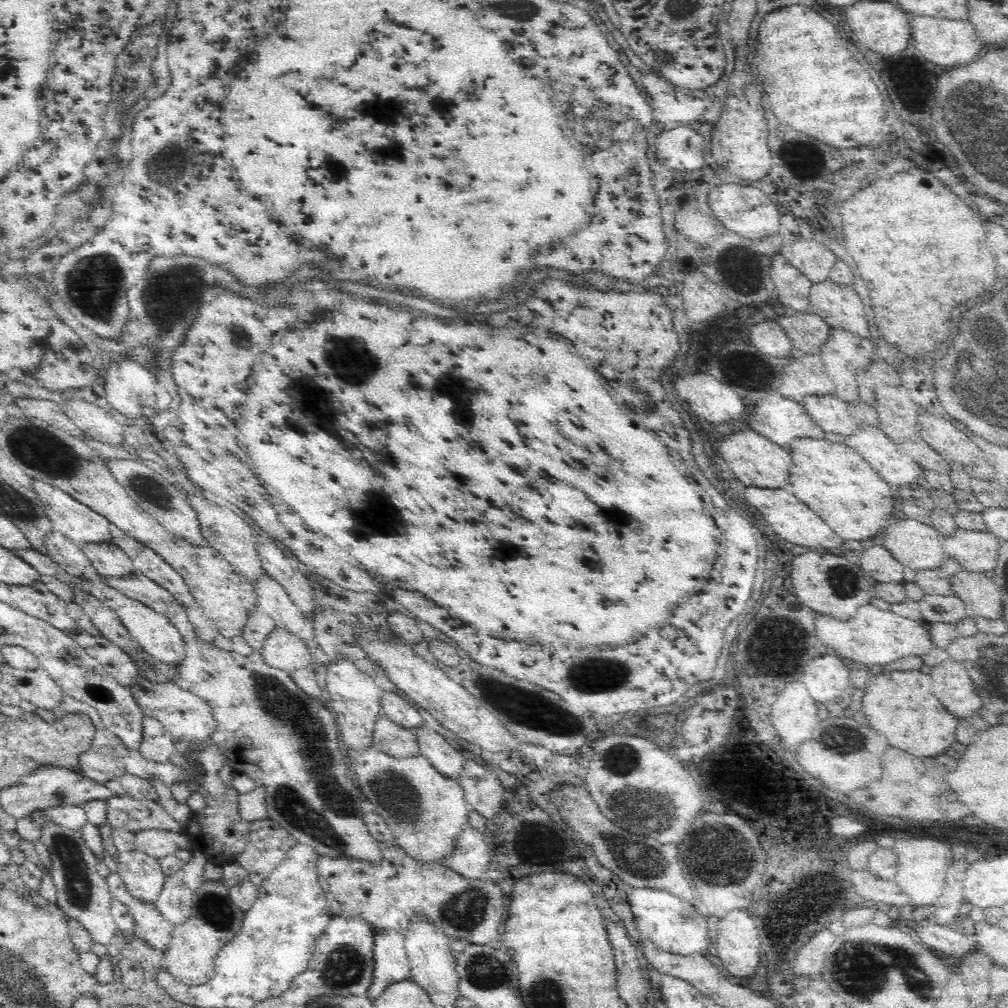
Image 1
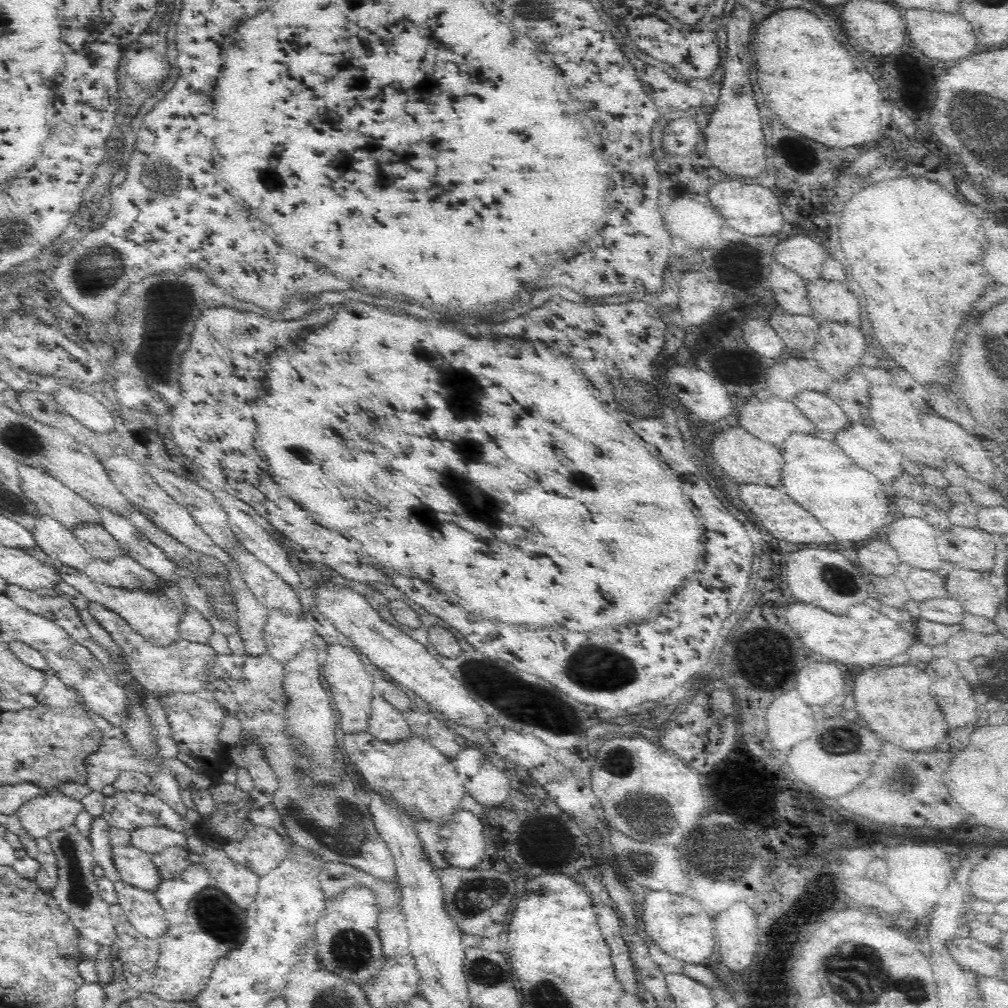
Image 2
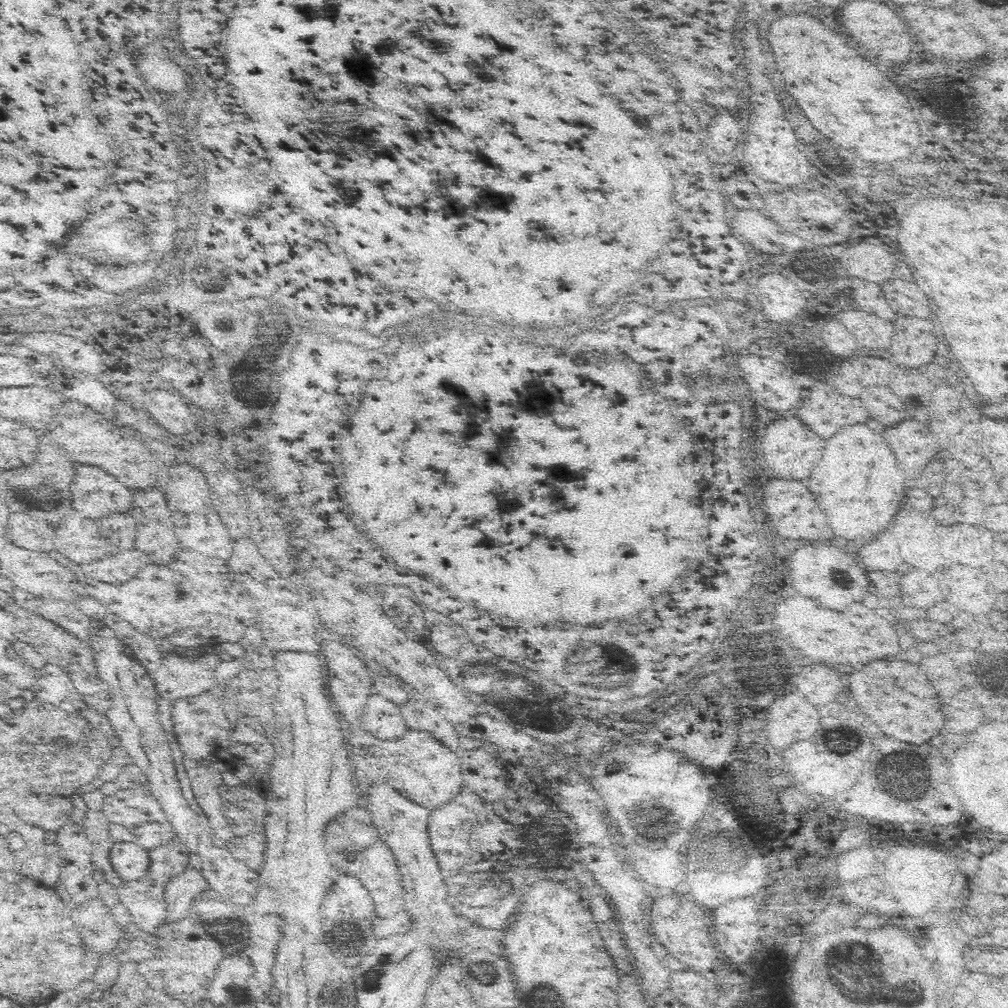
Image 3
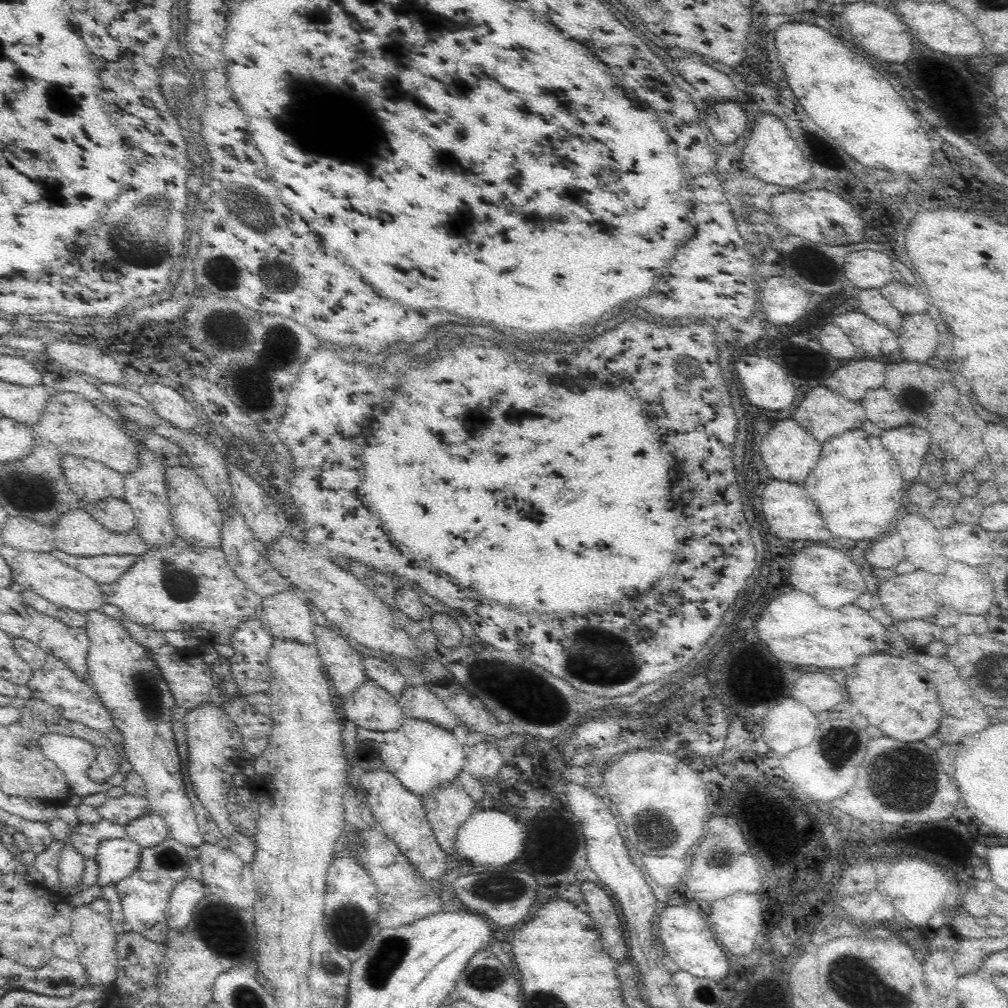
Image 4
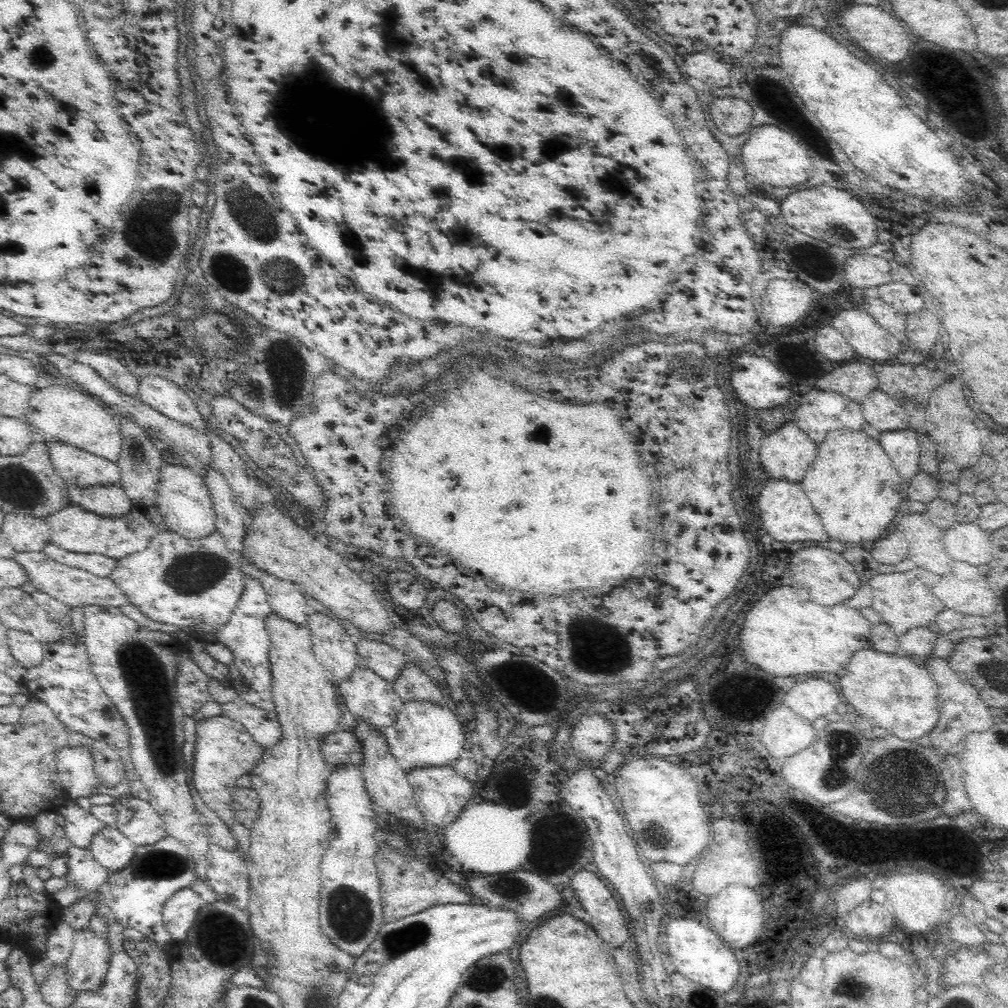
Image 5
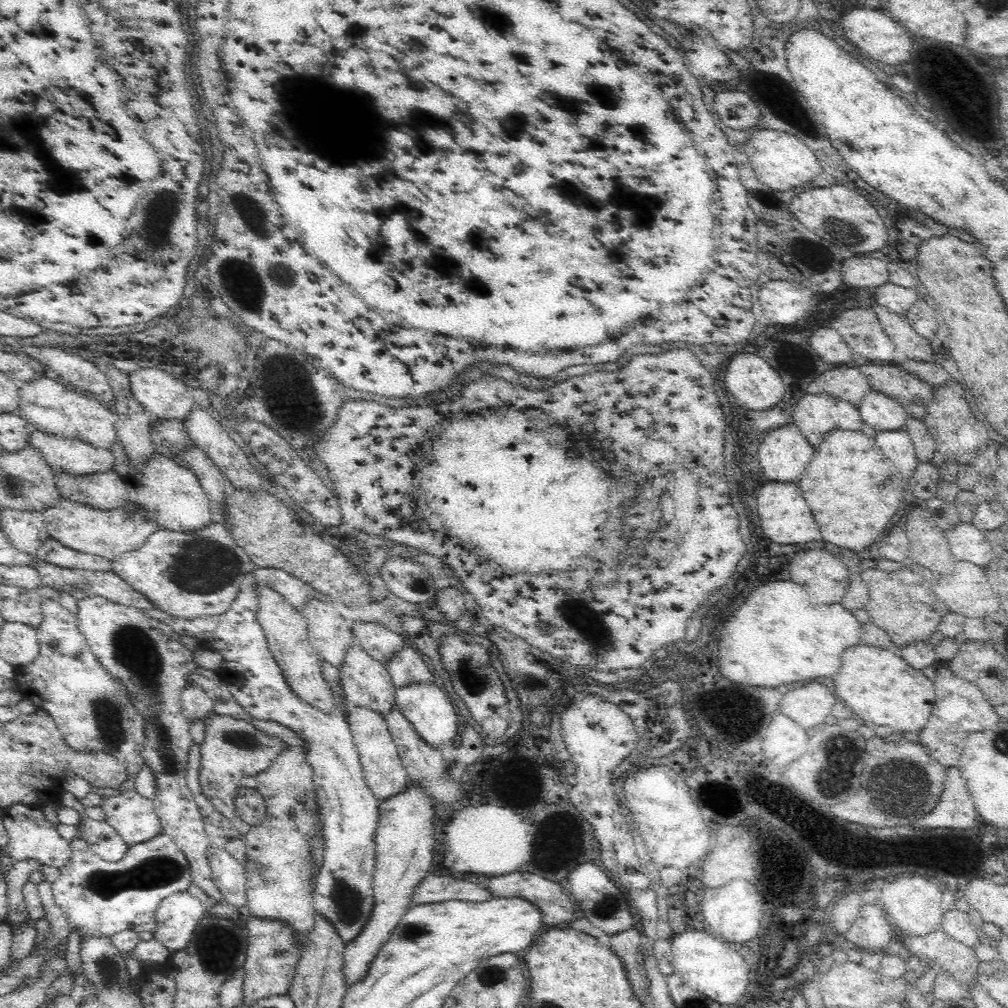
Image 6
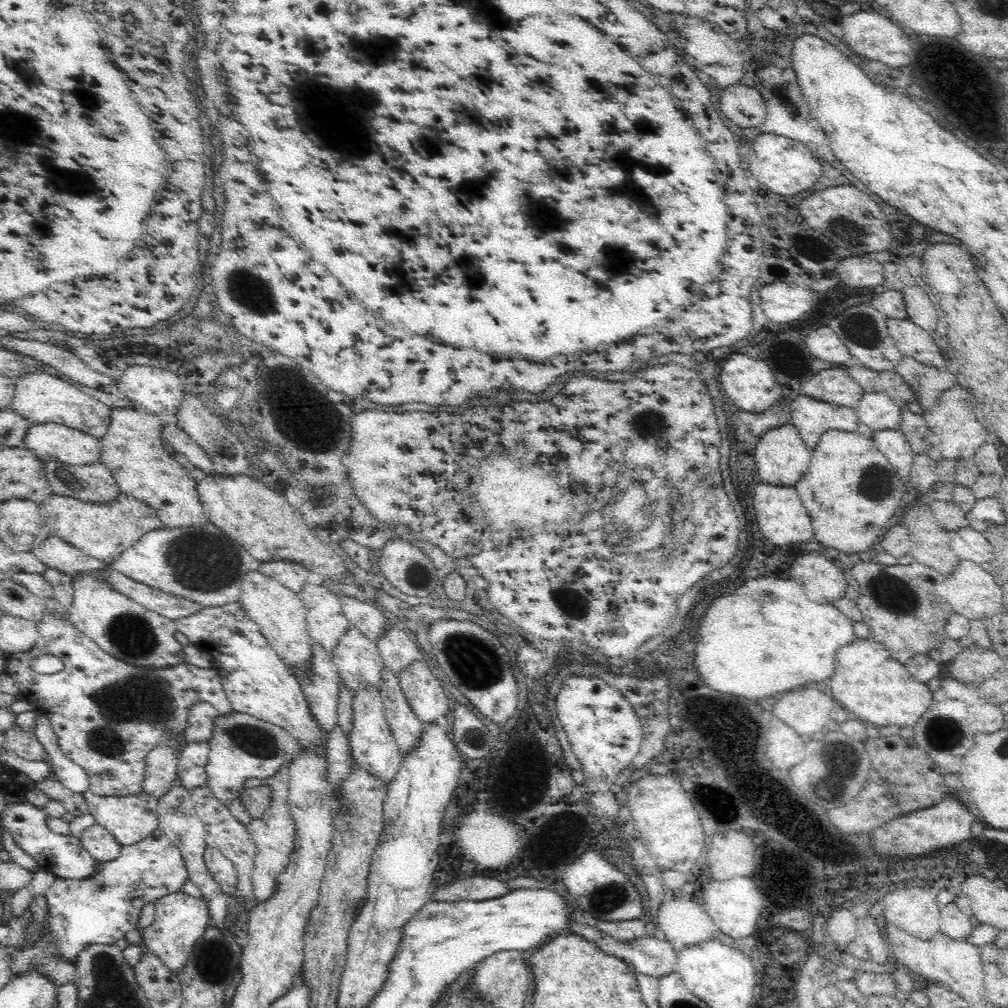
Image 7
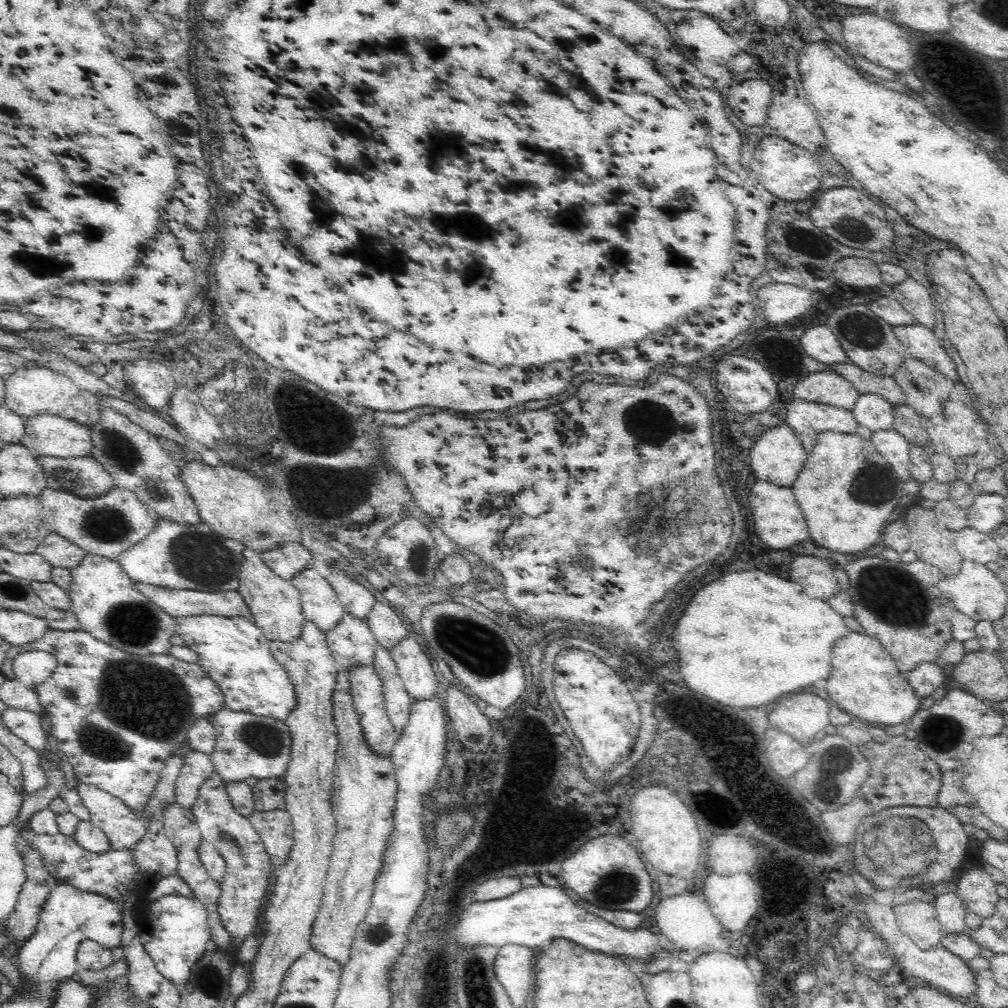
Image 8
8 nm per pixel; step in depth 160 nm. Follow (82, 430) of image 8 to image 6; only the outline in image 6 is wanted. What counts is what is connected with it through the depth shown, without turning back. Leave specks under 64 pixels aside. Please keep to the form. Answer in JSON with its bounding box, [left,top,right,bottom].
[29,430,115,476]

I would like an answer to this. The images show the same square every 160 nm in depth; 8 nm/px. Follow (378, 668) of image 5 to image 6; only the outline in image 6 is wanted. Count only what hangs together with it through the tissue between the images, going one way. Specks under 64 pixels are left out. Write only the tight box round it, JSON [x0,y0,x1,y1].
[350,622,407,666]

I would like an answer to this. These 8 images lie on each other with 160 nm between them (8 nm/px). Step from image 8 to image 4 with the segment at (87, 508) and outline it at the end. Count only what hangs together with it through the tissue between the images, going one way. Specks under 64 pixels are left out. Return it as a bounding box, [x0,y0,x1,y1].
[53,505,147,557]

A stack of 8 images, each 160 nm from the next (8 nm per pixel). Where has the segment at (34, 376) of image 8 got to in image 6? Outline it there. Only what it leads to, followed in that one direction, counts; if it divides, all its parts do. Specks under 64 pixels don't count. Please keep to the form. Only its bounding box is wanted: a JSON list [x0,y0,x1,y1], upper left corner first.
[19,377,118,450]

